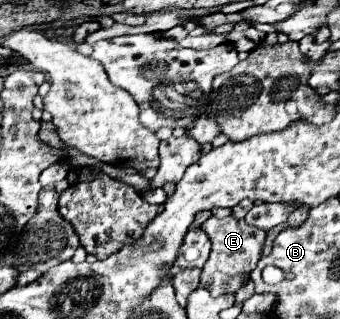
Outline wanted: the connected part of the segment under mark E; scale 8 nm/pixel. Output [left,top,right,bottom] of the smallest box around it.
[200,215,266,295]

